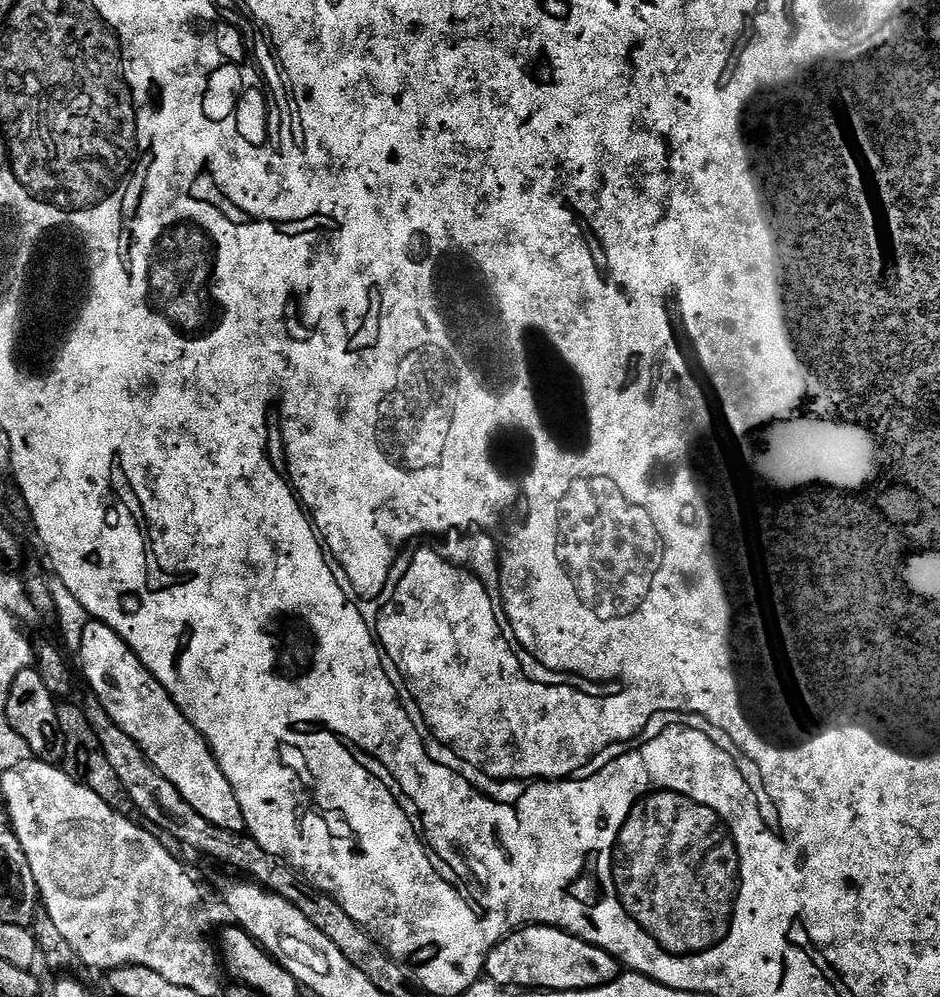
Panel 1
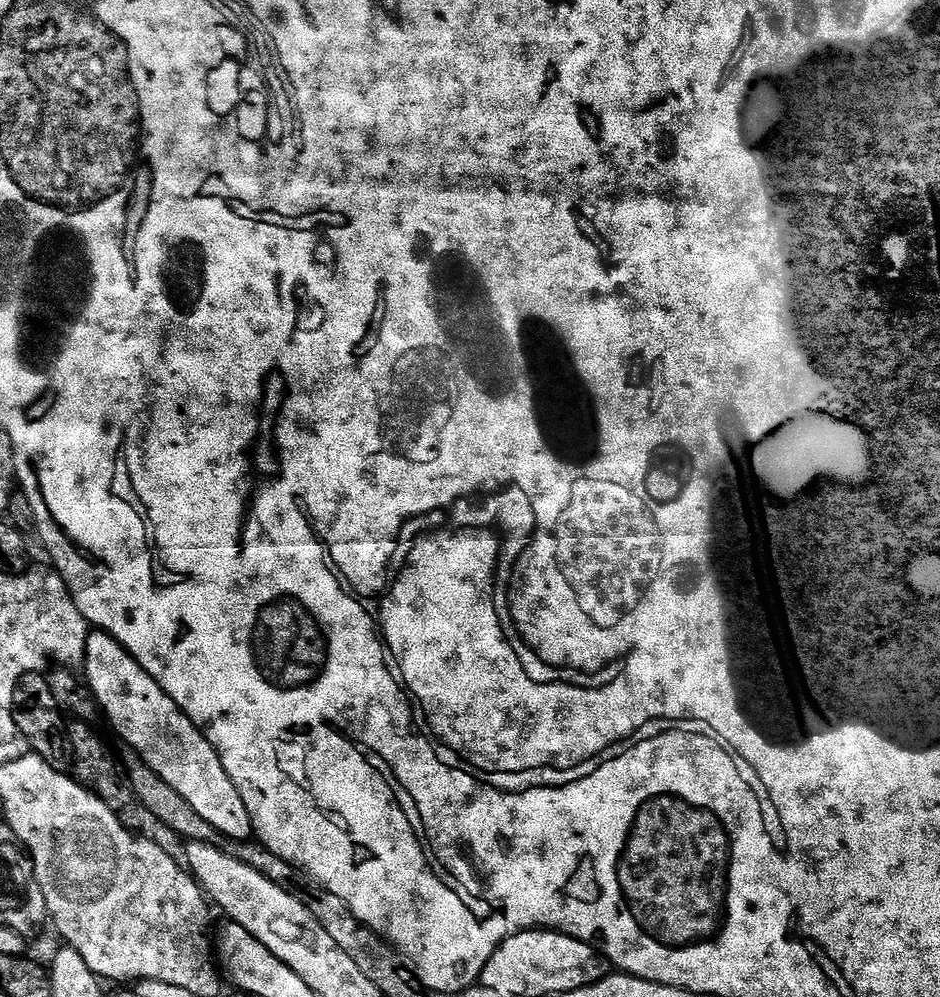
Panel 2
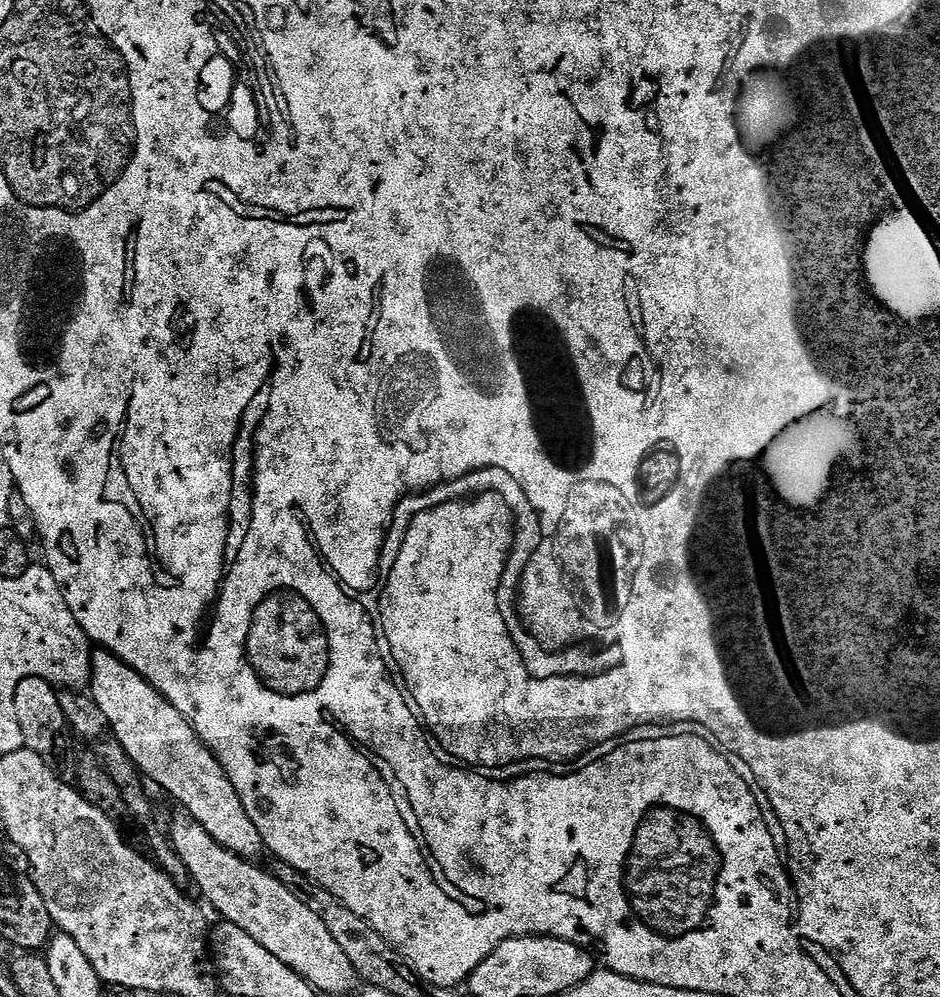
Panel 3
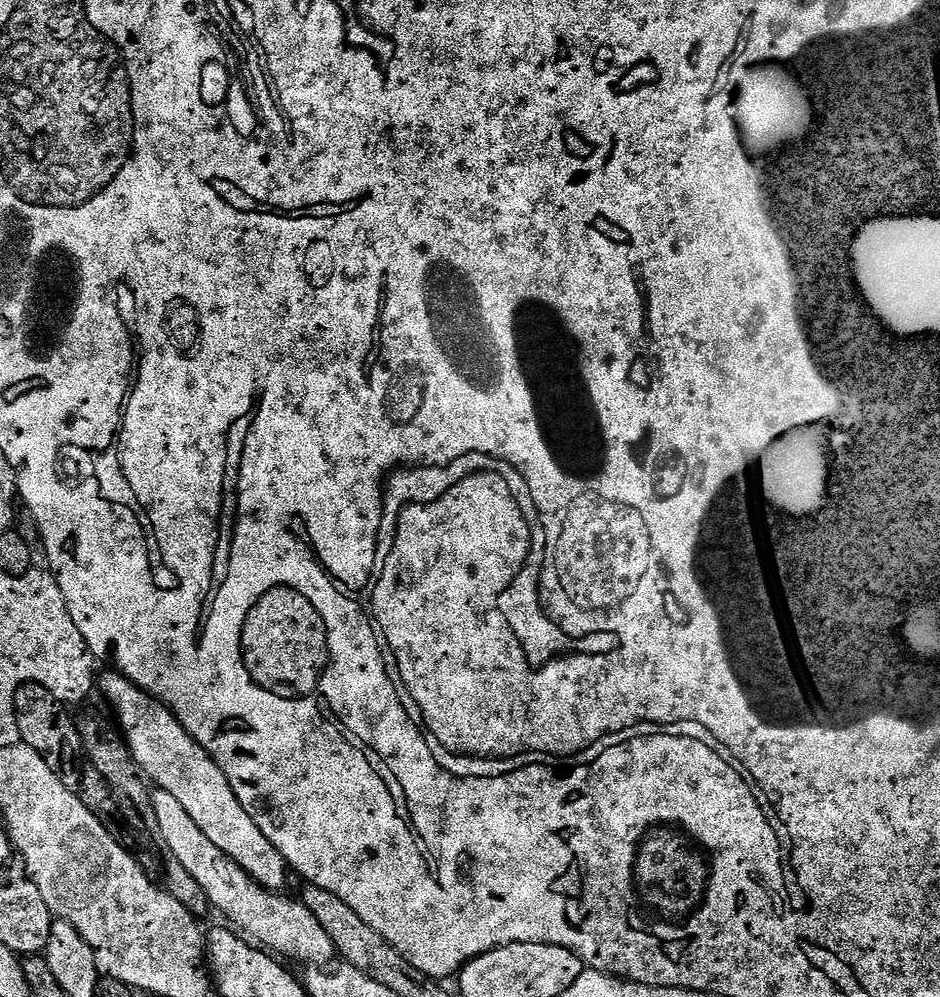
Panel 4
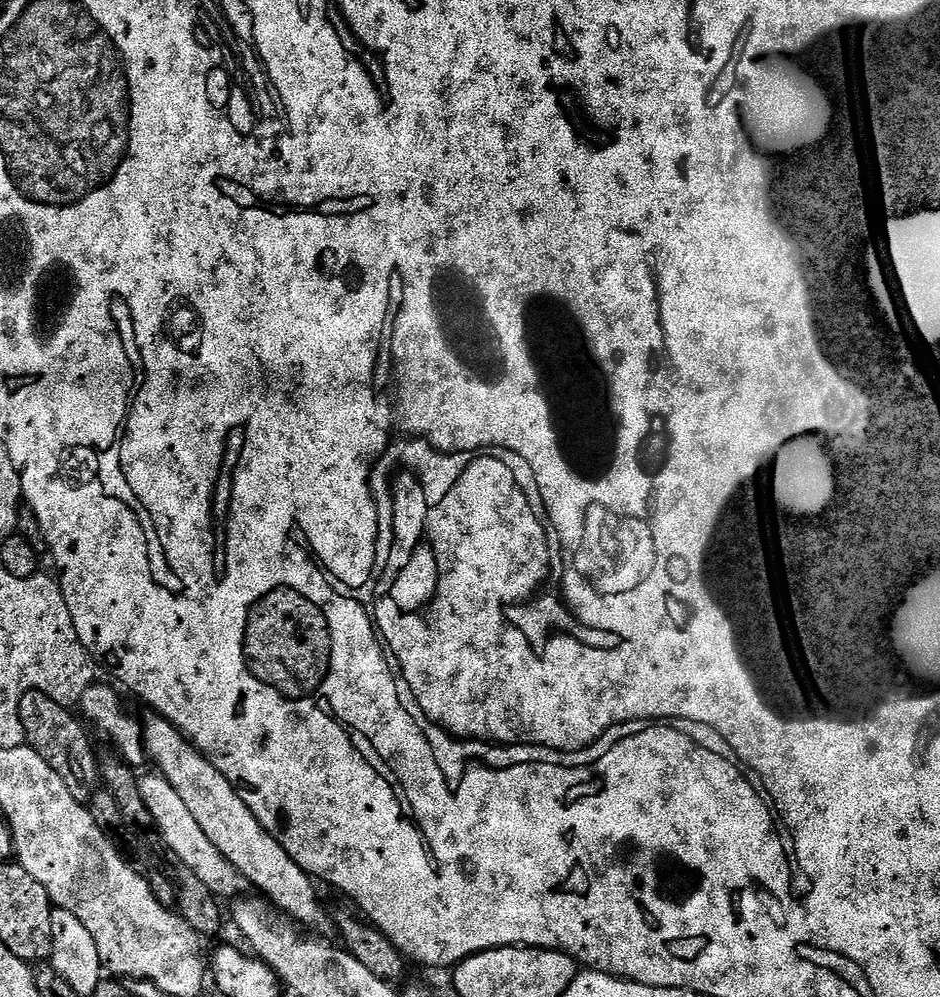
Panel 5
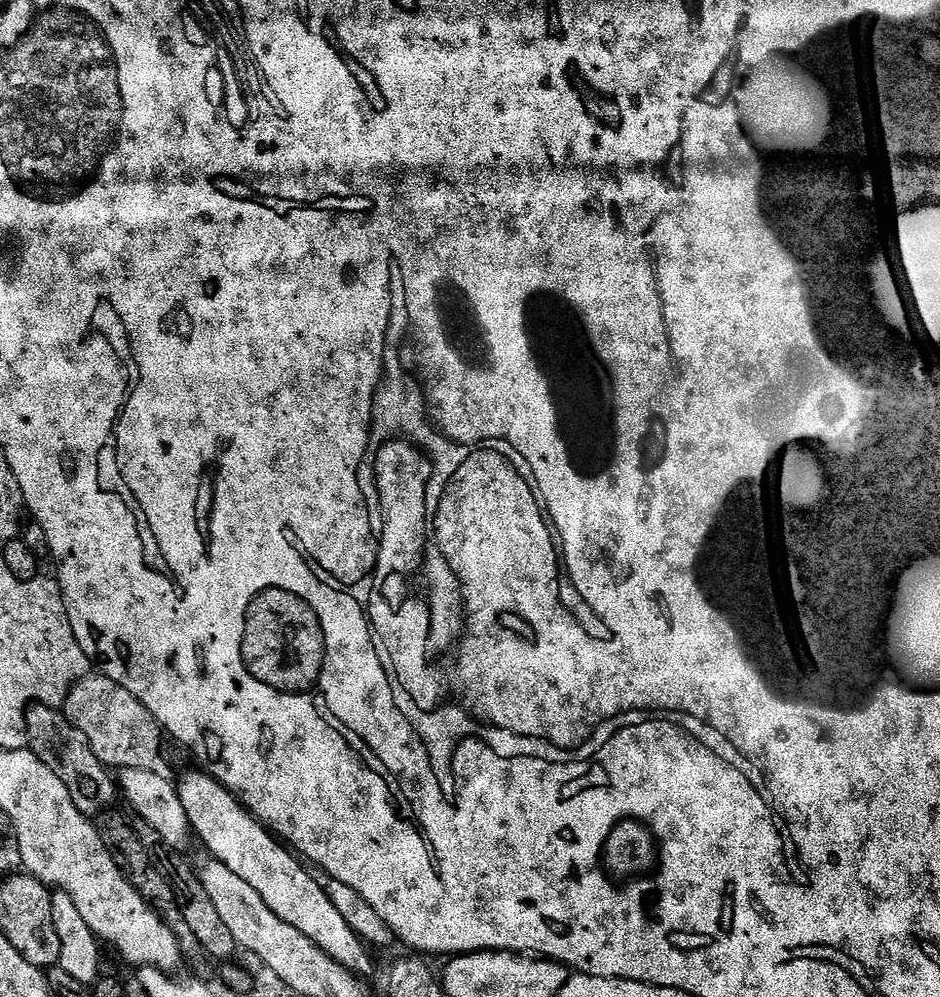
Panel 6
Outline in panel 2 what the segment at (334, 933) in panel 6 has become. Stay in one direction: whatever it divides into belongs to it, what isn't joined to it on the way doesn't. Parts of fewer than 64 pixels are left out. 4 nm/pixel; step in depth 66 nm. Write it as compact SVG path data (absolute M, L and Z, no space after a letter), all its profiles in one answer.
M99 630L89 631L82 676L86 684L88 679L87 687L96 697L99 711L108 715L108 720L116 727L117 734L128 743L127 747L141 756L150 766L150 770L154 770L154 774L162 778L162 782L174 786L174 790L178 790L178 794L182 794L182 798L186 798L186 802L190 802L190 806L194 806L194 810L202 814L202 818L206 818L206 822L210 822L210 826L214 826L214 830L218 830L221 837L248 840L253 835L246 802L242 802L234 782L230 782L230 774L226 774L214 746L210 746L195 722L166 695L153 676L146 674L146 670L138 666L134 657L113 636L107 636Z

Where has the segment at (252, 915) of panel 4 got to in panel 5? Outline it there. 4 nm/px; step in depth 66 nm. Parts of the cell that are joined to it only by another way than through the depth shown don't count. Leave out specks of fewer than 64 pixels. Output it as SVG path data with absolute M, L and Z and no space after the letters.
M159 774L151 775L139 777L140 797L142 802L146 802L146 810L150 810L156 823L156 831L160 833L166 846L170 846L170 850L174 850L174 854L178 854L178 858L182 858L182 862L186 862L186 866L190 866L190 870L194 870L194 874L198 874L198 878L202 878L202 882L206 882L206 886L210 886L210 890L217 898L239 897L243 893L240 891L246 888L244 875L225 858L222 850L218 850L218 846L214 846L210 842L210 838L206 838L202 826L198 826L194 814L190 814L186 802L182 802L178 790L174 790L174 786L170 786L166 777Z

